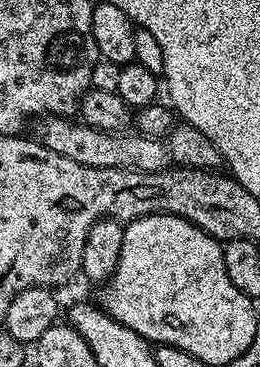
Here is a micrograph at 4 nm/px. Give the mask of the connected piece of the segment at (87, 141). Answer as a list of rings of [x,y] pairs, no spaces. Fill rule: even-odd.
[[[65,115],[46,116],[38,120],[36,125],[36,140],[67,159],[75,159],[75,163],[80,165],[96,169],[134,169],[140,173],[161,173],[171,165],[168,147],[164,140],[142,137],[136,131],[108,133]]]

